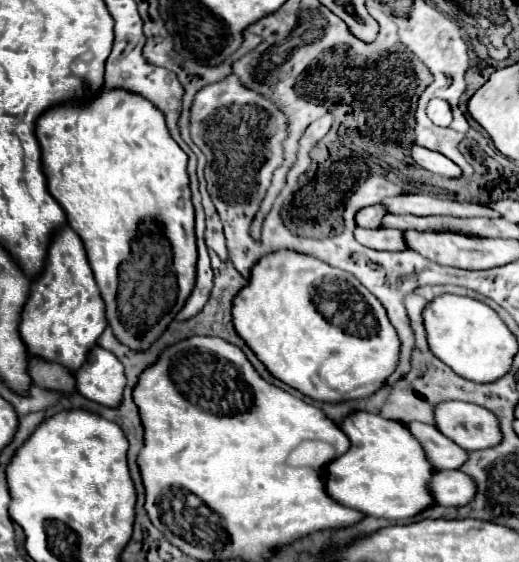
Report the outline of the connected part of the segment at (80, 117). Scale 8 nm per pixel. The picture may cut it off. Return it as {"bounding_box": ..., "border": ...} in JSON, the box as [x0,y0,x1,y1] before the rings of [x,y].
{"bounding_box":[36,86,198,348],"border":[[[102,86],[96,96],[88,98],[88,102],[74,100],[48,108],[36,122],[36,138],[42,148],[48,190],[64,208],[72,230],[76,230],[84,242],[88,262],[106,302],[106,318],[114,334],[130,348],[146,348],[164,332],[176,312],[184,306],[196,280],[198,252],[192,216],[194,206],[190,202],[186,172],[188,154],[172,140],[164,114],[144,96],[124,88],[106,90]]]}

